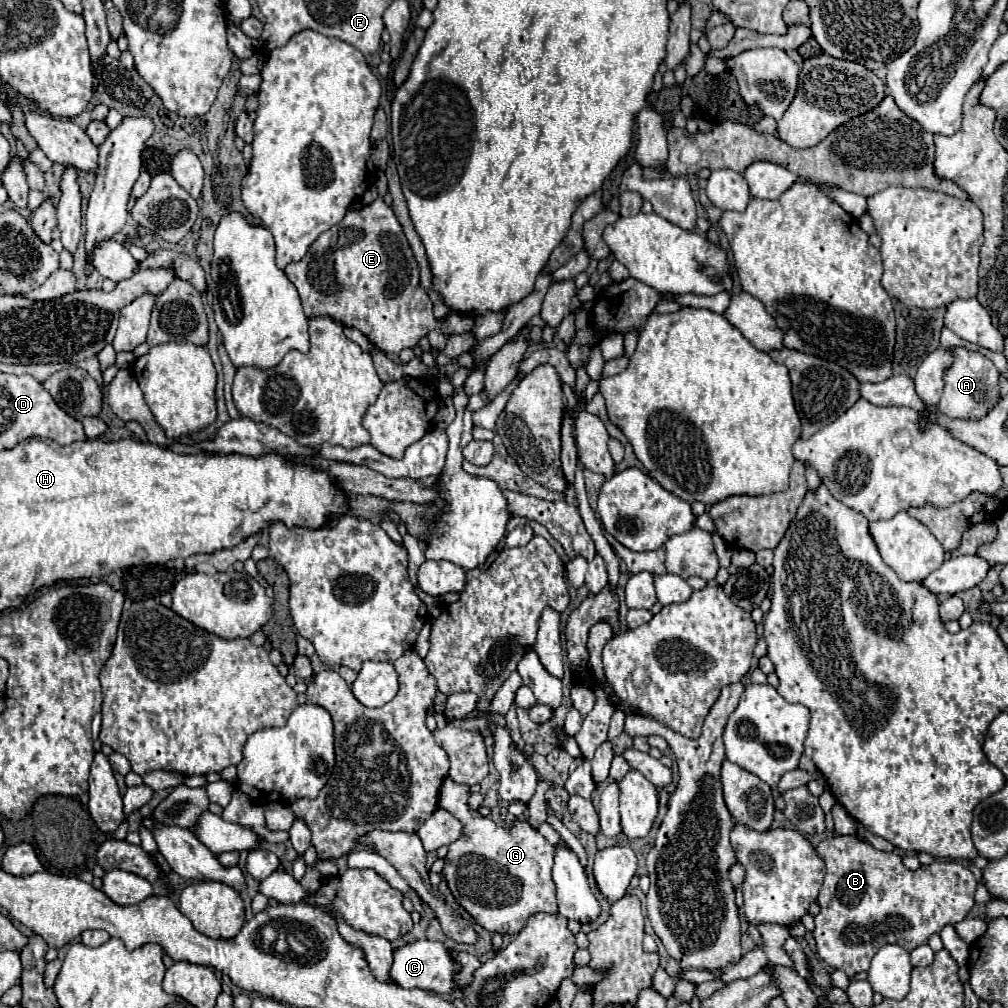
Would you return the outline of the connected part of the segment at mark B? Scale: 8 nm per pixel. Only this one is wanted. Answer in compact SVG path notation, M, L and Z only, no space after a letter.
M832 836L822 840L816 846L818 856L826 862L826 878L818 894L820 912L814 916L812 936L816 940L818 956L846 972L848 978L854 978L858 972L870 968L872 956L884 944L898 944L906 950L914 950L920 944L928 942L928 936L940 932L946 924L958 924L974 906L976 878L974 874L954 860L936 860L930 866L920 866L918 870L908 870L902 864L902 858L896 852L880 852L868 842L860 842L856 836Z

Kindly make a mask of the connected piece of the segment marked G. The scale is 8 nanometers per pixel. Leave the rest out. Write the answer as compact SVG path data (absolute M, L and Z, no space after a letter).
M450 776L444 778L438 806L462 822L462 836L448 846L446 866L442 870L454 898L482 928L498 934L518 934L532 914L556 914L556 886L552 880L554 846L530 826L528 820L516 818L512 826L504 830L490 818L472 816L466 806L468 796L468 784L458 784L450 780Z

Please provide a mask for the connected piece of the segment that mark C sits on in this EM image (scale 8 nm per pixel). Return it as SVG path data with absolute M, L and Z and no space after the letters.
M416 940L412 944L404 944L394 950L394 964L390 968L390 980L402 988L422 988L436 994L446 994L454 990L452 976L458 972L456 962L452 962L448 948L442 942L432 940Z

